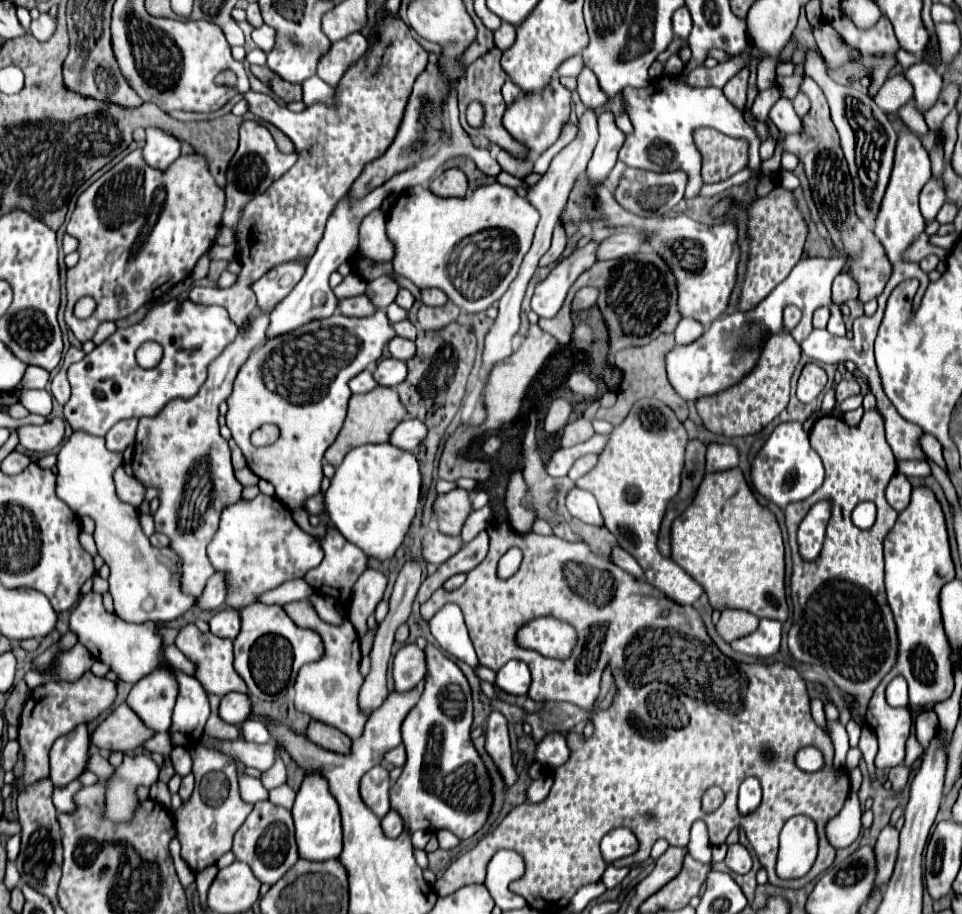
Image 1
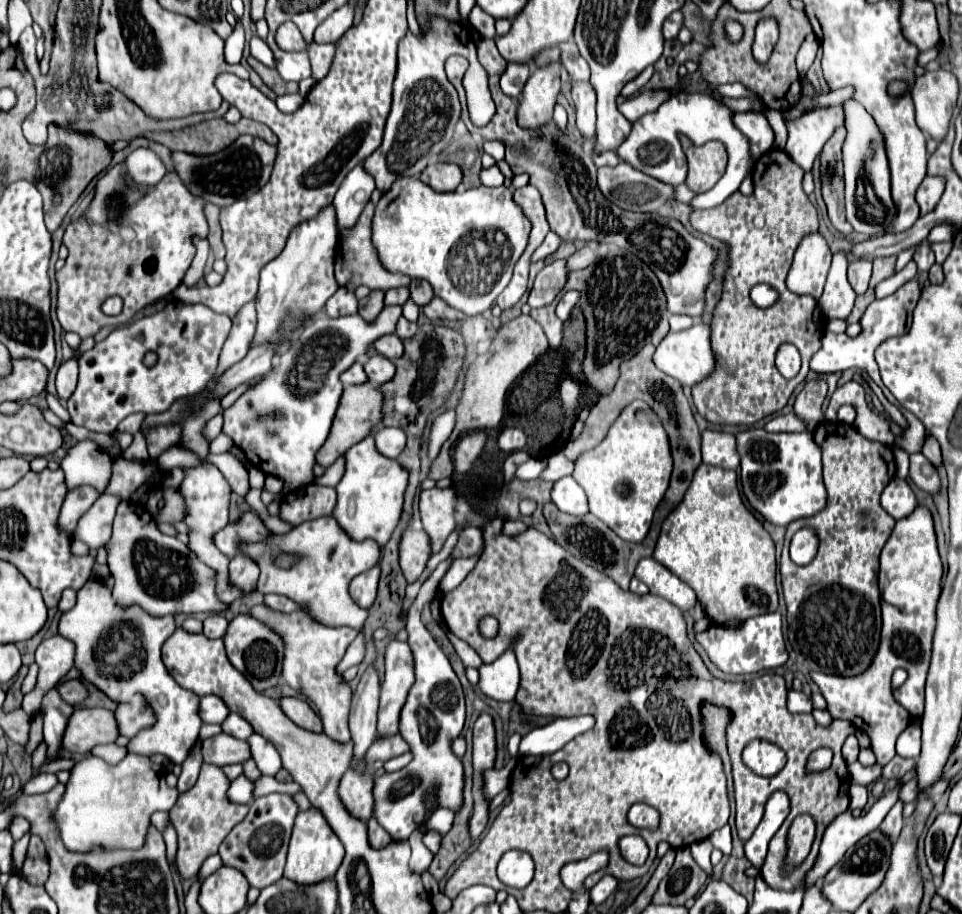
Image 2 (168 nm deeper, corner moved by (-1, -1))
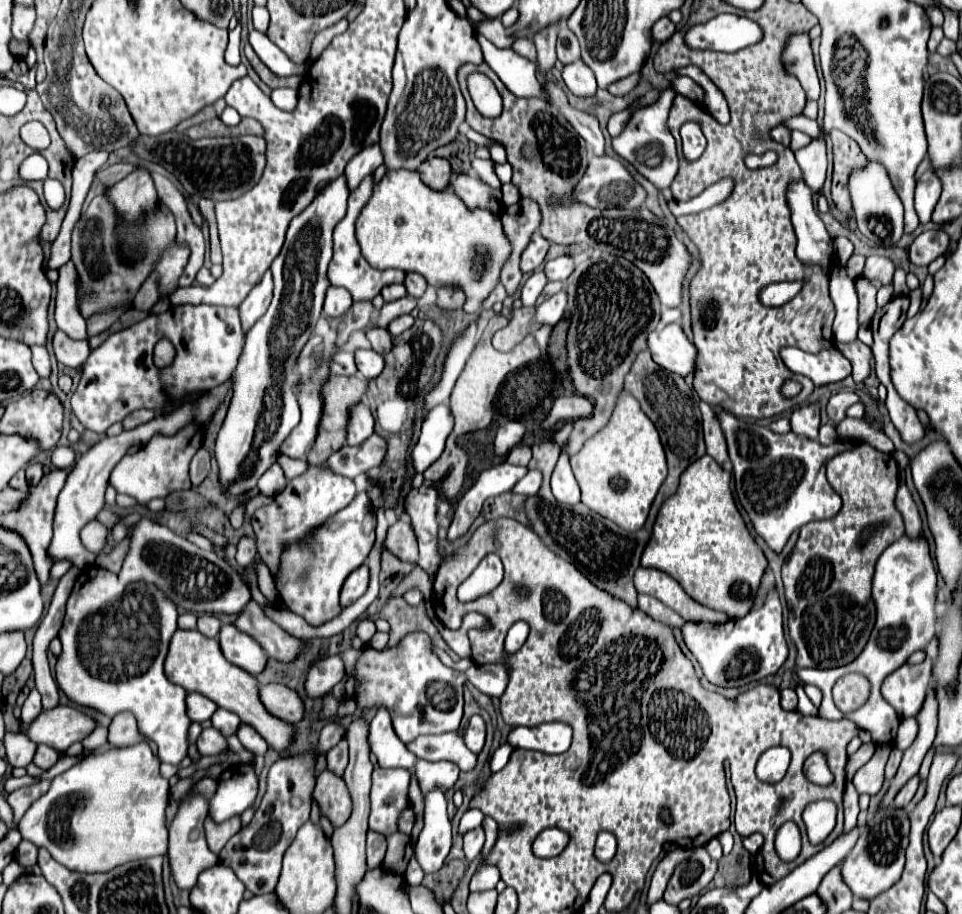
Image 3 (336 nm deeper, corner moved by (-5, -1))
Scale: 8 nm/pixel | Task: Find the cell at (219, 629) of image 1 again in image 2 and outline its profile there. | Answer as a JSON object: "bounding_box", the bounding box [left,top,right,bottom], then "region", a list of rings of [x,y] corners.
{"bounding_box":[204,615,228,639],"region":[[[210,615],[204,619],[204,635],[210,639],[222,639],[228,631],[228,619],[224,615]]]}

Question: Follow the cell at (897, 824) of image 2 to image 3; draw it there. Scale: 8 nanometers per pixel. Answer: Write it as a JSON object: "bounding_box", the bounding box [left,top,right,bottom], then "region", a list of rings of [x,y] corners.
{"bounding_box":[894,775,920,807],"region":[[[914,775],[914,779],[910,779],[894,797],[894,807],[906,807],[918,789],[918,783],[920,783],[920,775]]]}

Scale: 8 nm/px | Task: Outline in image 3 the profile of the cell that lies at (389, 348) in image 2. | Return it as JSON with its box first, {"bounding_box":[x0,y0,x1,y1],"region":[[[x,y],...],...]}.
{"bounding_box":[366,327,392,355],"region":[[[368,327],[368,329],[366,329],[366,339],[370,341],[372,349],[374,349],[376,353],[380,353],[380,355],[392,349],[390,333],[388,333],[386,329],[382,329],[382,327]]]}

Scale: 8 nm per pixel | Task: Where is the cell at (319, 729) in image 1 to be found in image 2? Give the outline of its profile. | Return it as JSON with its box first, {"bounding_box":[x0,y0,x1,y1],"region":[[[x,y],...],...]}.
{"bounding_box":[280,697,324,733],"region":[[[284,697],[284,699],[280,699],[280,707],[298,727],[312,731],[312,733],[324,731],[320,717],[310,709],[310,705],[306,701],[294,699],[294,697]]]}

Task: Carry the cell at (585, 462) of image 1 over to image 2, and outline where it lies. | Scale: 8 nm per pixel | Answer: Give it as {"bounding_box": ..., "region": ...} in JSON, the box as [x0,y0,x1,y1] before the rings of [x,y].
{"bounding_box":[540,451,574,483],"region":[[[560,451],[560,453],[556,453],[556,455],[552,455],[552,457],[548,459],[548,467],[546,467],[546,471],[540,475],[540,479],[554,483],[556,479],[562,479],[562,477],[566,477],[566,475],[572,475],[572,471],[574,471],[574,463],[572,463],[570,459],[566,459],[564,453]]]}

